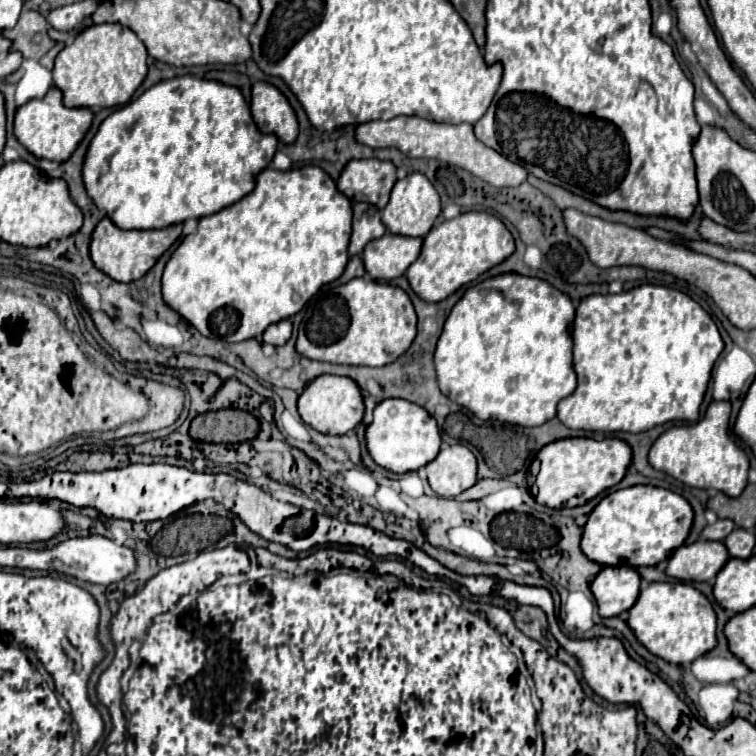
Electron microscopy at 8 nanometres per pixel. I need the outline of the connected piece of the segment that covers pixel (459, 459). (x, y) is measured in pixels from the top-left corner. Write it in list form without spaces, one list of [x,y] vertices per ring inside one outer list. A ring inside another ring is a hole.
[[[442,445],[440,453],[434,461],[430,461],[426,467],[426,477],[430,487],[436,491],[436,495],[440,497],[456,497],[460,495],[464,489],[472,487],[476,483],[476,457],[474,453],[464,447],[464,445]]]

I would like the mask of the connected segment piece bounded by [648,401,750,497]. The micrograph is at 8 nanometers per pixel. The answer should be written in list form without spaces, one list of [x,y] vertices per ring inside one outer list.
[[[712,401],[706,415],[692,425],[678,425],[664,431],[650,447],[648,461],[654,469],[672,475],[674,479],[700,489],[722,491],[728,497],[738,497],[748,481],[748,455],[728,437],[730,403]]]

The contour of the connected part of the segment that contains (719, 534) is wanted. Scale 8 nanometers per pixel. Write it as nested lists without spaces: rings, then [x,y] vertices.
[[[718,519],[712,525],[706,525],[702,531],[702,539],[712,539],[712,541],[722,541],[730,531],[734,529],[734,523],[730,519]]]

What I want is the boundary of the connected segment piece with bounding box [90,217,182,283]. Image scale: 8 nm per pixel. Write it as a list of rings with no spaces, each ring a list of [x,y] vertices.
[[[104,217],[100,219],[100,223],[92,233],[90,257],[96,269],[106,273],[114,281],[130,283],[140,279],[158,261],[158,257],[180,237],[180,233],[182,233],[180,225],[170,225],[164,229],[148,229],[148,231],[124,231],[116,227],[108,217]]]

